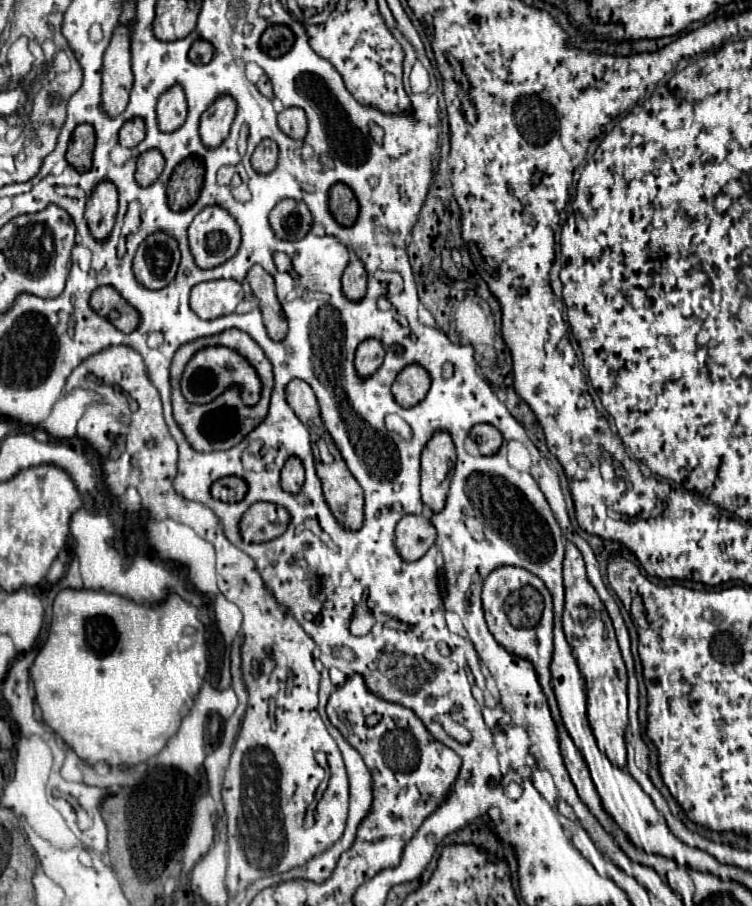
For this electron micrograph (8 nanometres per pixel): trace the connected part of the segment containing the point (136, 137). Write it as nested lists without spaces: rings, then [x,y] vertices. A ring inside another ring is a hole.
[[[141,117],[129,119],[119,131],[119,143],[129,149],[139,145],[143,141],[143,137],[145,137],[145,121]]]

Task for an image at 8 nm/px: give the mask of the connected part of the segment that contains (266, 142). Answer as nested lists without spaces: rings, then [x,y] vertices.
[[[263,139],[251,155],[251,165],[257,173],[271,173],[277,167],[279,147],[273,139]]]

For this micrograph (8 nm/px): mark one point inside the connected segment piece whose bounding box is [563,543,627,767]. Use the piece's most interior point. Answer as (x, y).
(600, 662)

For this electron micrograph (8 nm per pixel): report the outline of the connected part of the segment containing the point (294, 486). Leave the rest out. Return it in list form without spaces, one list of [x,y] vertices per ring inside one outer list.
[[[289,457],[285,461],[285,467],[281,469],[281,487],[289,493],[299,493],[305,481],[305,469],[299,457]]]

